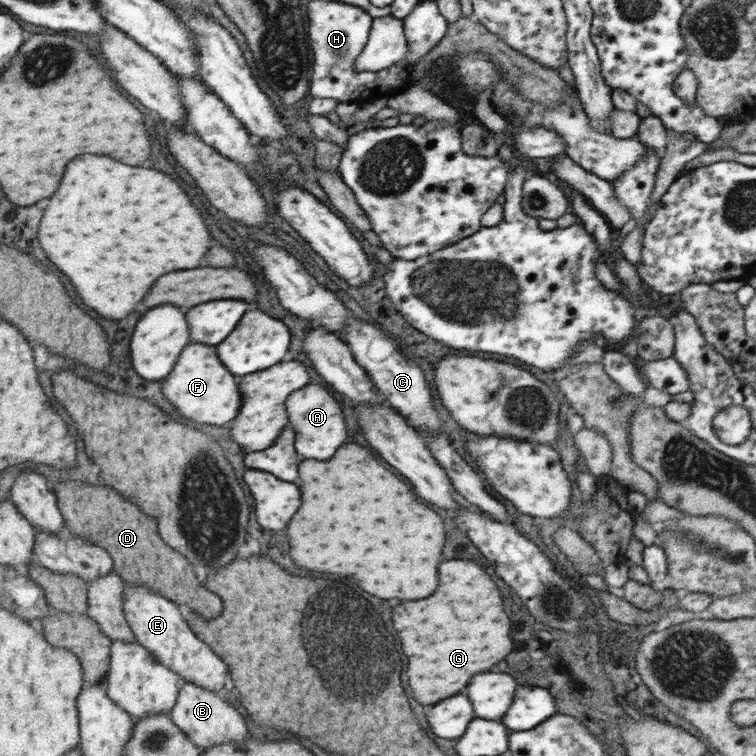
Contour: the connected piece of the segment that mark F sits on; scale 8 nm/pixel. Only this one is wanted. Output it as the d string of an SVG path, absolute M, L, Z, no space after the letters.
M192 344L180 358L176 372L164 384L166 396L182 410L186 418L206 424L228 424L236 420L244 408L244 394L236 376L228 370L218 354L218 346Z

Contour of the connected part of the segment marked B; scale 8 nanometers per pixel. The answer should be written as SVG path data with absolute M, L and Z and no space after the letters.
M185 681L182 684L179 702L170 714L175 723L191 736L192 741L202 749L202 752L208 751L216 744L238 742L238 740L246 740L250 736L248 720L244 718L244 714L240 714L240 710L236 706L232 706L228 700L224 700L220 694L218 691Z

